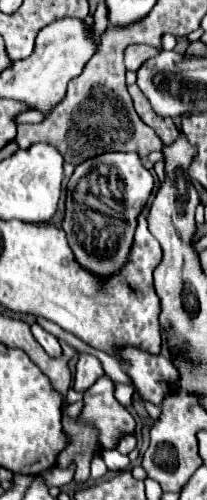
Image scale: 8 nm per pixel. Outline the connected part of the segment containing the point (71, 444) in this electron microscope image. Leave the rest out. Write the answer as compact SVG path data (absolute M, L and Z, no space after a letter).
M62 418L62 428L68 438L68 446L56 456L56 466L66 468L70 462L76 462L74 482L84 484L90 476L90 460L96 450L96 430L86 424L76 424L76 420Z

